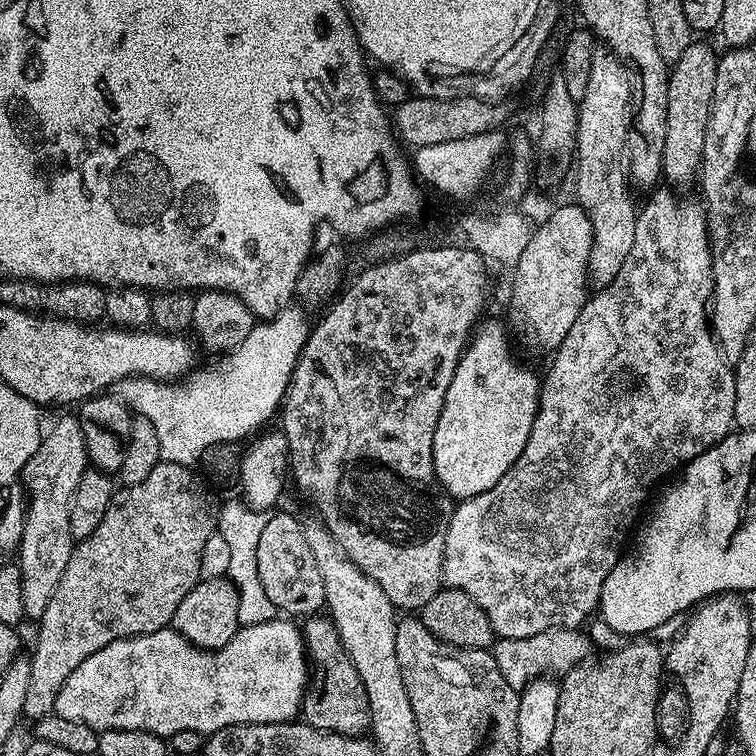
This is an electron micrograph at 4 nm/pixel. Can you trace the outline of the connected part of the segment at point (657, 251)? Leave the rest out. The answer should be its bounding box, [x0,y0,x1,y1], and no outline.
[442,192,736,640]

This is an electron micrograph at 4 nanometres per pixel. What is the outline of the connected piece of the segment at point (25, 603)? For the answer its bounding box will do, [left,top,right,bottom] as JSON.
[18,415,89,621]

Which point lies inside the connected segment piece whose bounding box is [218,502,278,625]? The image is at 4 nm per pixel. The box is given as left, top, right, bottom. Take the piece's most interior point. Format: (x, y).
(241, 525)

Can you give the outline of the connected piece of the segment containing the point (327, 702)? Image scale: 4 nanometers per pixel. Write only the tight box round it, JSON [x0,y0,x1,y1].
[302,614,371,736]

